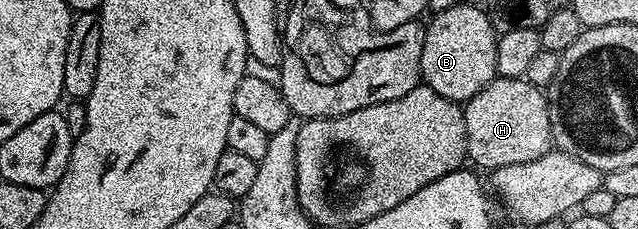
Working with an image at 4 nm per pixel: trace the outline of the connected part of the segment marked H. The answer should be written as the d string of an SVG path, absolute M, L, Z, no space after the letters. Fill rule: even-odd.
M495 76L471 101L465 102L462 118L466 128L466 156L479 165L479 170L493 171L512 163L532 163L532 159L540 159L540 155L551 152L546 94L531 81L520 77Z

